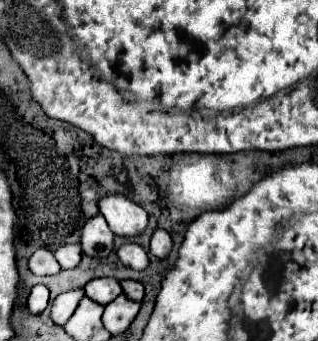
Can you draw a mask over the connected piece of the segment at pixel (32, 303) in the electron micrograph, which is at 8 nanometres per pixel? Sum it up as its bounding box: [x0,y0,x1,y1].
[27,284,49,314]

